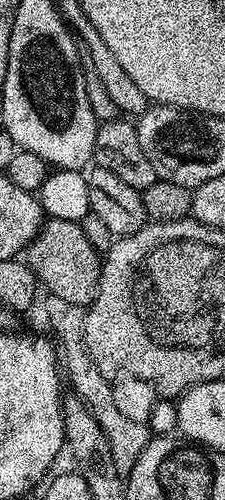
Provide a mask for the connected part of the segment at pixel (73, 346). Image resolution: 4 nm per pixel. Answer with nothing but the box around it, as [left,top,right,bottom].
[45,294,151,477]

